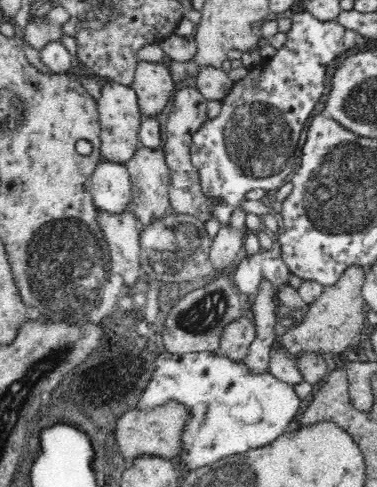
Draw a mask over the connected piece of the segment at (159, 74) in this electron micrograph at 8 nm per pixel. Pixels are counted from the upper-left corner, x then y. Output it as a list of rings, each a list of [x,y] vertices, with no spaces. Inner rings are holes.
[[[140,61],[136,64],[131,87],[137,94],[142,117],[161,113],[175,91],[175,82],[171,78],[168,61],[160,63]]]

